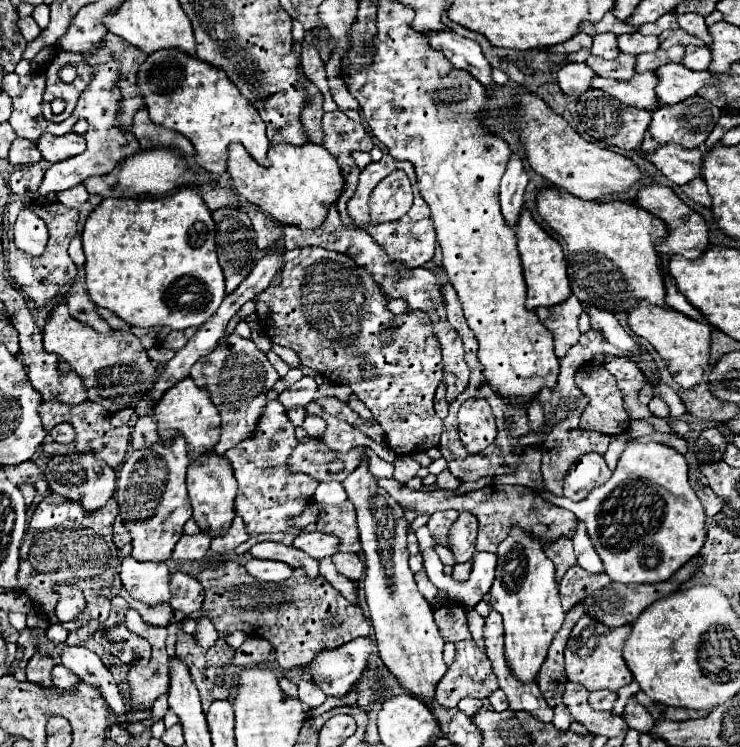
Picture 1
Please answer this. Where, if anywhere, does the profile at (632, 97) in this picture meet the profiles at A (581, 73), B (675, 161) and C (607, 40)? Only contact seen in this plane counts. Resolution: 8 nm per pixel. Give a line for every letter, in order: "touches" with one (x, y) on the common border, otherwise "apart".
A: touches (591, 80)
B: apart
C: apart

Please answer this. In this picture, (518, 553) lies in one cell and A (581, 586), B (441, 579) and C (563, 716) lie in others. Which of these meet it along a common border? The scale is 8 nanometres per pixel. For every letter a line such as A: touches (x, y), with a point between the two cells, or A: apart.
A: touches (560, 599)
B: touches (494, 575)
C: touches (549, 646)

